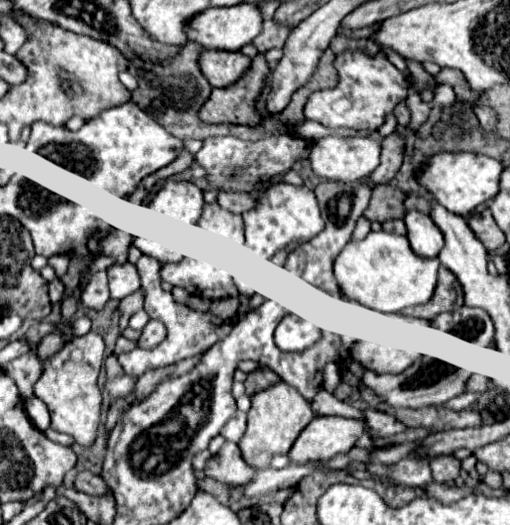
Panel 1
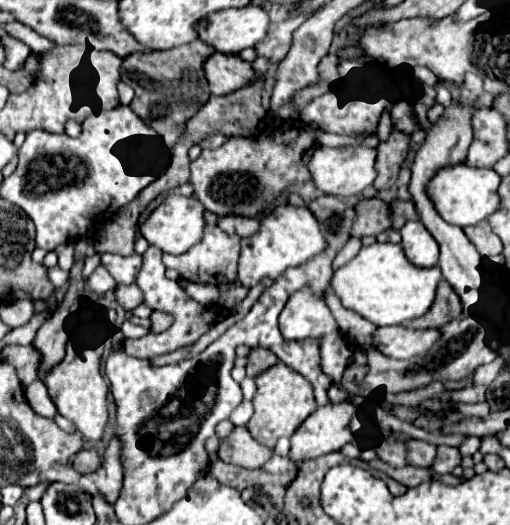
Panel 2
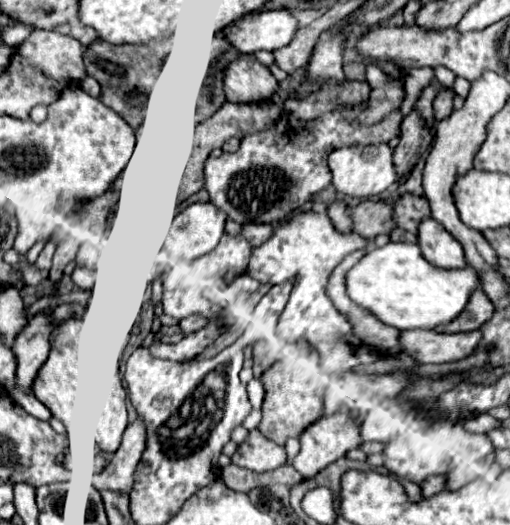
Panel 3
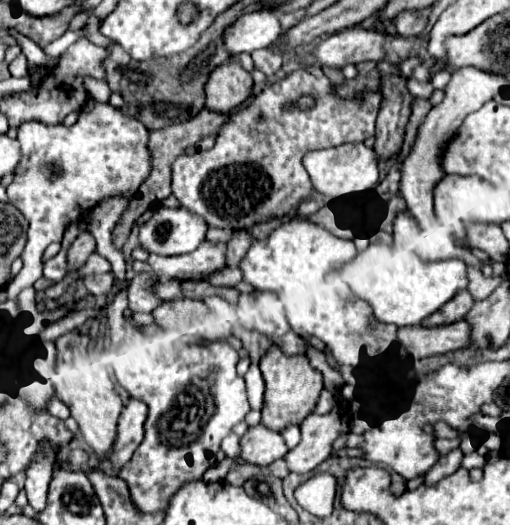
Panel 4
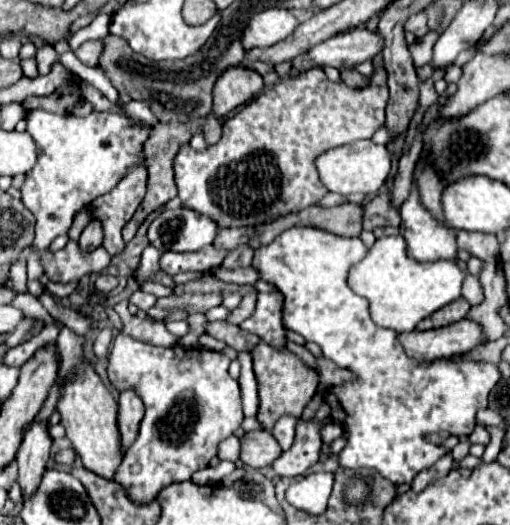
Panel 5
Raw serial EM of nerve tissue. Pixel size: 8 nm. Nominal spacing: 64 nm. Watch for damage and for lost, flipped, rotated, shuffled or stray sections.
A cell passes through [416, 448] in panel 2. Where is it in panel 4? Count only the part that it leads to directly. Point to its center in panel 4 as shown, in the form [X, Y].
[442, 446]

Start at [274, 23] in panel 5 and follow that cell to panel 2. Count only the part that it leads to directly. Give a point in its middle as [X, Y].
[229, 31]

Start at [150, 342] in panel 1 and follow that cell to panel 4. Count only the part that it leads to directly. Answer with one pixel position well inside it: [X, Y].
[172, 316]

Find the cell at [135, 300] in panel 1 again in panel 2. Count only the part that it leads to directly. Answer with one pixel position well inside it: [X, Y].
[129, 296]

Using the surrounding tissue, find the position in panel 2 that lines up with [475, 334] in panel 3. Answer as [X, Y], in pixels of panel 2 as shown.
[445, 329]

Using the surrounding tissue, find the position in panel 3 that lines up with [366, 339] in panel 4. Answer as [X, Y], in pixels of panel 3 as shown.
[367, 342]

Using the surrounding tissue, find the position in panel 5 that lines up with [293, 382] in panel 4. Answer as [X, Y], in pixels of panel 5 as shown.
[286, 385]

